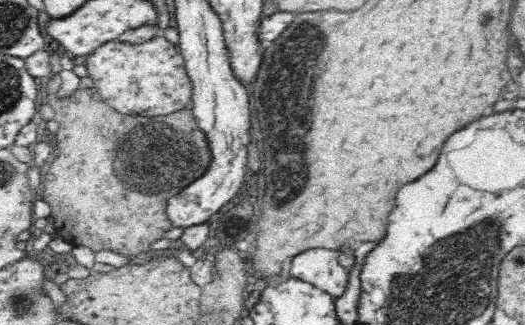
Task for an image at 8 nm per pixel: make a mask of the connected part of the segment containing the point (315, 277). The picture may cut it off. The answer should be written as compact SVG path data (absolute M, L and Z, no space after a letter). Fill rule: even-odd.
M313 249L291 261L290 276L312 283L336 299L349 287L349 272L337 251Z

